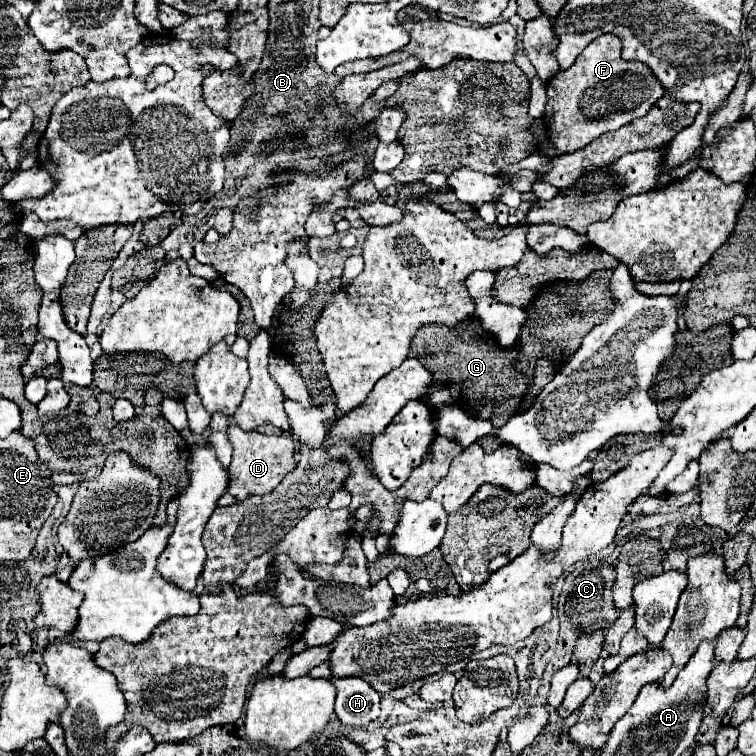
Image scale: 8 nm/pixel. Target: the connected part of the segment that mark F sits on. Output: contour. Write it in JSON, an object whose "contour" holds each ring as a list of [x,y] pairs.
{"contour":[[[607,34],[595,38],[569,70],[561,70],[547,82],[547,108],[543,120],[551,130],[551,138],[563,152],[585,148],[597,136],[617,130],[635,118],[643,118],[651,106],[663,96],[665,88],[657,76],[637,60],[621,58],[621,42]]]}

